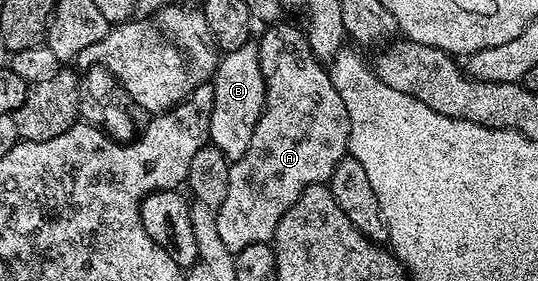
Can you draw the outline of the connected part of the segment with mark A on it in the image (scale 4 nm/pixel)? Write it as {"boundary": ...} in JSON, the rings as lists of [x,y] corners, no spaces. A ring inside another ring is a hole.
{"boundary":[[[278,22],[264,29],[261,40],[256,41],[257,59],[261,77],[265,80],[265,108],[261,112],[247,154],[232,161],[227,178],[227,198],[215,210],[219,237],[227,250],[237,253],[247,246],[268,244],[275,230],[287,214],[287,210],[312,184],[325,184],[331,178],[335,166],[349,152],[349,115],[339,90],[329,77],[328,67],[314,56],[304,31],[293,24]]]}

